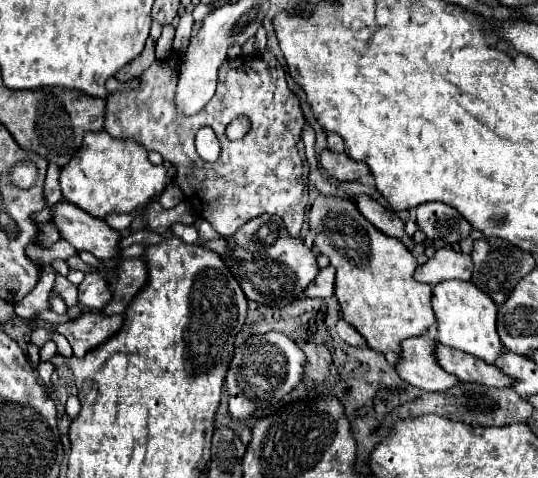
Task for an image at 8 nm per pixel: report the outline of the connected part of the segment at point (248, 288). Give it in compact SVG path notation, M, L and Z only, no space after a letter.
M277 215L253 217L239 227L235 235L203 241L201 245L219 253L223 263L239 281L247 299L271 307L285 307L293 299L301 297L307 285L319 273L315 253L299 237L291 237L283 219Z

